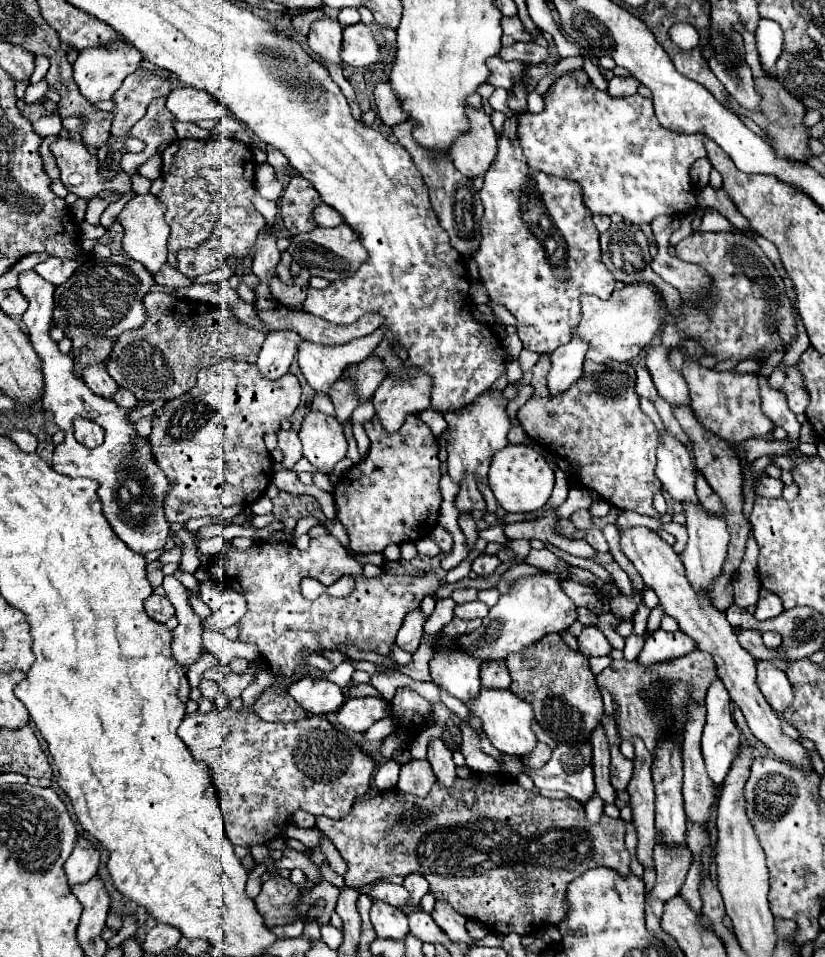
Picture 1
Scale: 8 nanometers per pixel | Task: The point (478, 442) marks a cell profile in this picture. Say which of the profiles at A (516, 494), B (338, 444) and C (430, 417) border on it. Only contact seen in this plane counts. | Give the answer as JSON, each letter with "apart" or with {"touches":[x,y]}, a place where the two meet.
{"A":{"touches":[491,459]},"B":"apart","C":{"touches":[445,420]}}

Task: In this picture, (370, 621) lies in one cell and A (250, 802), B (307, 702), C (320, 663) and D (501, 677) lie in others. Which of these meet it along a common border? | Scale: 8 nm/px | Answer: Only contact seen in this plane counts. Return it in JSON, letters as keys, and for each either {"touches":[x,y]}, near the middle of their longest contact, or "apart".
{"A":{"touches":[276,721]},"B":{"touches":[292,697]},"C":{"touches":[308,665]},"D":"apart"}

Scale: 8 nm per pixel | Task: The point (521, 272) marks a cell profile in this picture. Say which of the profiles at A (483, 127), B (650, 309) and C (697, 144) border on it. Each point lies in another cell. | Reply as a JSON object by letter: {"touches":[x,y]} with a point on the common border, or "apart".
{"A":{"touches":[493,159]},"B":{"touches":[580,308]},"C":{"touches":[550,174]}}

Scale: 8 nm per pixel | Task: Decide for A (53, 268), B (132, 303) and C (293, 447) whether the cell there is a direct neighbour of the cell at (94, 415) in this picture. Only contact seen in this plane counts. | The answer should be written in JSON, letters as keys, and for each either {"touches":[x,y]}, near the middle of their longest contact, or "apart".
{"A":{"touches":[43,278]},"B":{"touches":[54,305]},"C":"apart"}

